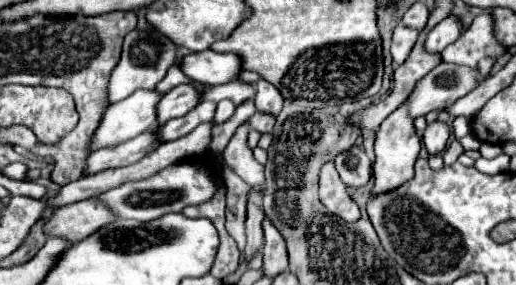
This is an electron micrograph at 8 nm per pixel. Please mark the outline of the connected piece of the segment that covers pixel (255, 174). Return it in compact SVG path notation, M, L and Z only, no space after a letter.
M242 124L236 130L230 144L222 152L222 158L226 166L232 168L244 182L248 182L250 186L264 186L264 166L254 160L252 150L246 146L248 130L250 130L248 124Z

